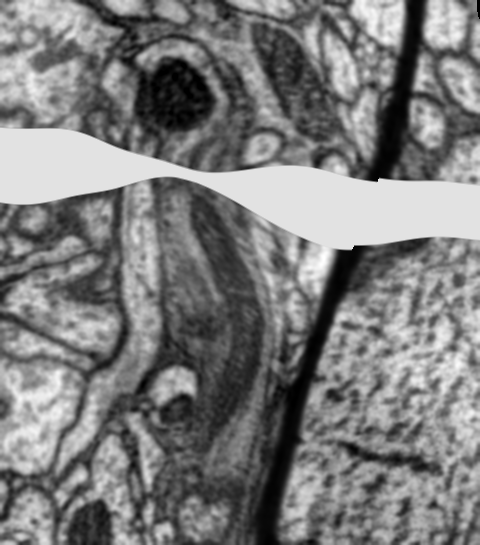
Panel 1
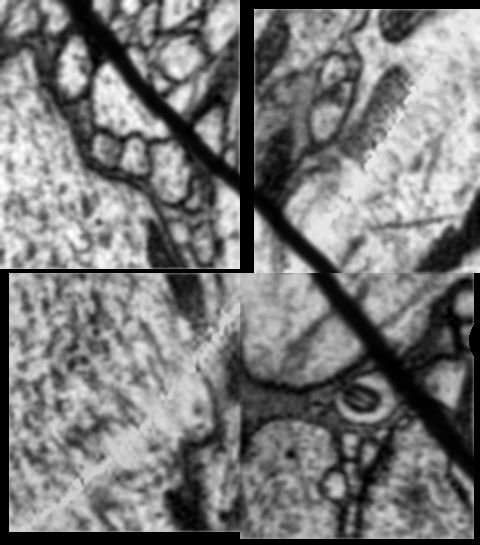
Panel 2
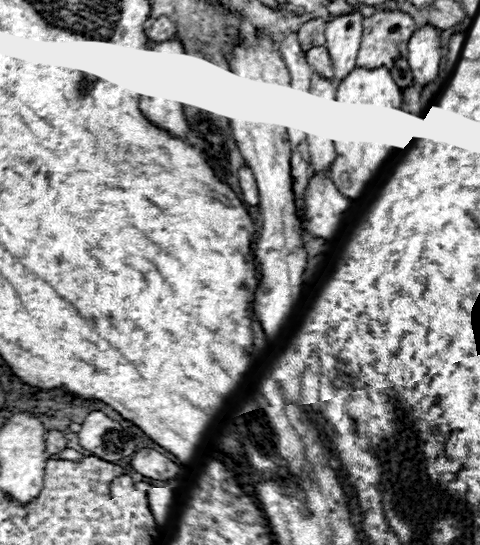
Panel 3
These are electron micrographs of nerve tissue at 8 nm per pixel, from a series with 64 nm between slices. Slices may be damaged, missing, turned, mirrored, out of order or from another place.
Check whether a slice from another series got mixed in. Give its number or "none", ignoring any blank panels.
none

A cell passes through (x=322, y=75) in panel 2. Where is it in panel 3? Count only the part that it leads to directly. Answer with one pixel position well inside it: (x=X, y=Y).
(x=163, y=31)

